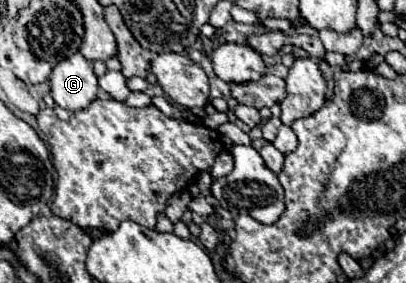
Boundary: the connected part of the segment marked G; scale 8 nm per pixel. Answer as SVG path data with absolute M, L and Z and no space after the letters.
M75 52L73 56L61 60L53 68L49 82L55 104L67 110L87 108L99 92L97 76L81 52Z

